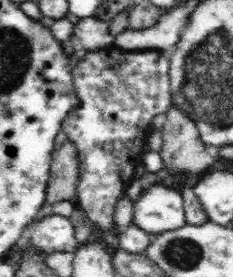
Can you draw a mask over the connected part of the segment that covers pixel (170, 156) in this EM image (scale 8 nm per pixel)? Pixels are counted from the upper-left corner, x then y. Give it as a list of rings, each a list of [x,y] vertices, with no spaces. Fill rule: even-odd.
[[[172,106],[163,125],[163,145],[159,150],[163,168],[171,176],[198,176],[204,170],[212,170],[214,158],[206,152],[204,141],[196,130],[196,124],[182,108]]]

